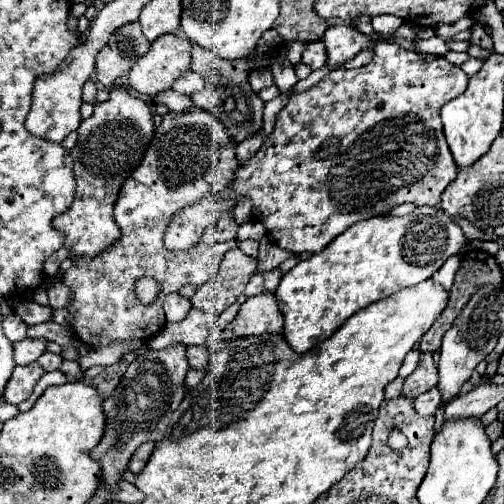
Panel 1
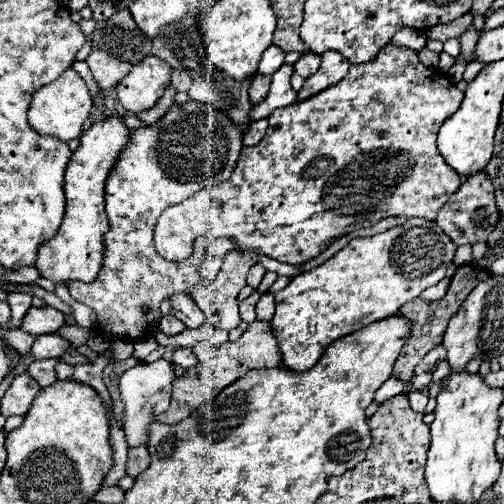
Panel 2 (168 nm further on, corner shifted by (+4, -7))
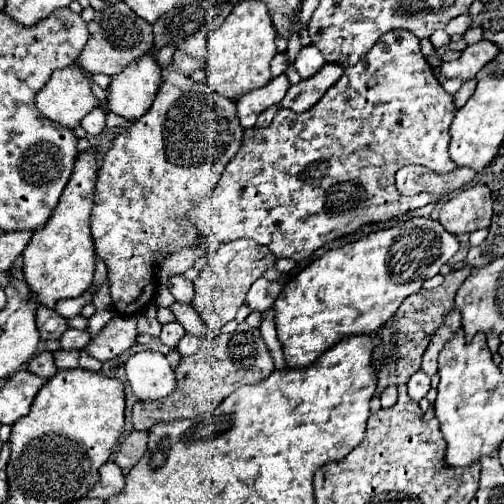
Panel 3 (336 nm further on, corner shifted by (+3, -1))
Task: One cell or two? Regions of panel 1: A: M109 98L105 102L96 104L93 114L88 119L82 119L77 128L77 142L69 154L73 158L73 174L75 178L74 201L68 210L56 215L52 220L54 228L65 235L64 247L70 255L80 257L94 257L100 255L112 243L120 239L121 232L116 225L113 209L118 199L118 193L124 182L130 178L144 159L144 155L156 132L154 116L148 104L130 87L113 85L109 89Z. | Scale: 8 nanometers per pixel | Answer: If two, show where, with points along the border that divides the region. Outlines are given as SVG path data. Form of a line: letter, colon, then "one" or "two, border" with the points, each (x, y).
A: one

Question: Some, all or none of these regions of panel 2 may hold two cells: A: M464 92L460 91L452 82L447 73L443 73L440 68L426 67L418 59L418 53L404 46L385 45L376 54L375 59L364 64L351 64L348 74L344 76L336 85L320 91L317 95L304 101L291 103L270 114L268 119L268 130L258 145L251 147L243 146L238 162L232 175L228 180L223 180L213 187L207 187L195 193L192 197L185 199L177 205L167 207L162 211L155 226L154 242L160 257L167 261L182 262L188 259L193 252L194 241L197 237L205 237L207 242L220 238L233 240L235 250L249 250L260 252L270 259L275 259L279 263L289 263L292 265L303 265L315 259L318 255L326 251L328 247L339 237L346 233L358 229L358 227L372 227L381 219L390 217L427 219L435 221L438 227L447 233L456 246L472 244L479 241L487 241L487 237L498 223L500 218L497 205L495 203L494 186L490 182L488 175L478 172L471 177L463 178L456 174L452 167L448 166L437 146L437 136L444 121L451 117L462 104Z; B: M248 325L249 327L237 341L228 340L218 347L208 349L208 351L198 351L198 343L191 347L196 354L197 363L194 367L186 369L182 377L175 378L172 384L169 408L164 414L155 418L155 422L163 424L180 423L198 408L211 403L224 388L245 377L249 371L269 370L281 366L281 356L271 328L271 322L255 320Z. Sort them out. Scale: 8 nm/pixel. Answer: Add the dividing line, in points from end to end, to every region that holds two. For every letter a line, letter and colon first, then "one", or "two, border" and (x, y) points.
A: two, border (463, 178), (458, 188), (437, 211), (435, 220)
B: one

